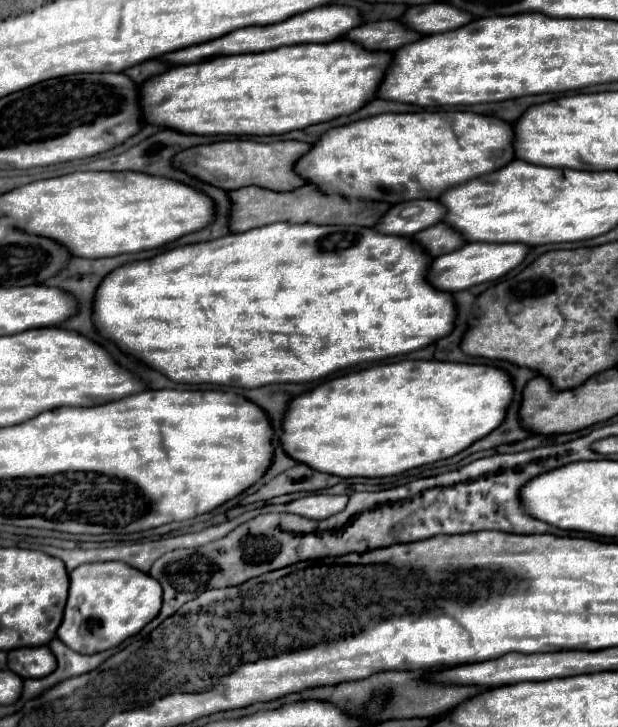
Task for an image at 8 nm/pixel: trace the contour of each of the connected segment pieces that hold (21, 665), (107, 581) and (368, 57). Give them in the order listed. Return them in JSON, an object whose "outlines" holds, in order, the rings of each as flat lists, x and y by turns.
{"outlines":[[[47,646,17,648,9,652,9,668,21,678,43,678,57,666,55,656]],[[125,562,83,564,69,572,71,588,57,638,79,654,97,654,119,646,143,630,161,610,161,584]],[[335,40,281,46,279,50,259,54,237,54,211,58,199,64,175,66,161,76,149,78,141,88,143,118,149,124,161,124,185,134,235,134,235,136,269,136,301,130,319,122,353,114,377,98,377,90,385,78,393,54,373,54,357,42]]]}

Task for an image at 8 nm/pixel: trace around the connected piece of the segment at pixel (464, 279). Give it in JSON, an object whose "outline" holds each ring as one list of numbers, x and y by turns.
{"outline":[[469,242,463,248,443,254,439,258,433,260,431,264,431,272,429,272,429,282,445,292,459,292,459,290,467,290,475,284,483,284,483,282,493,282,501,276,505,276,507,272,511,272,513,268,517,268,529,254,529,246,519,246,513,242,505,242,505,244,491,244,491,242]]}

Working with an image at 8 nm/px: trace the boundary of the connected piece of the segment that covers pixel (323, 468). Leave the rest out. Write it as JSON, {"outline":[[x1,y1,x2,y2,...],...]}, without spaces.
{"outline":[[401,360,377,364,367,370,339,376,291,400,283,422,285,452,313,470,341,478,381,478,403,474,411,468,451,458,473,442,485,438,505,420,513,402,513,378,507,370,491,364]]}

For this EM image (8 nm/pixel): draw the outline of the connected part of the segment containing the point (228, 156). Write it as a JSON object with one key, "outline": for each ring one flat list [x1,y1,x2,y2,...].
{"outline":[[221,140,213,144,201,144,187,148,175,156,175,166,209,182,223,190,235,190,243,186,261,186,277,192,289,192,301,188,307,180,295,174,295,162,301,154,307,154,311,144,299,140,277,142,253,142,253,140]]}

